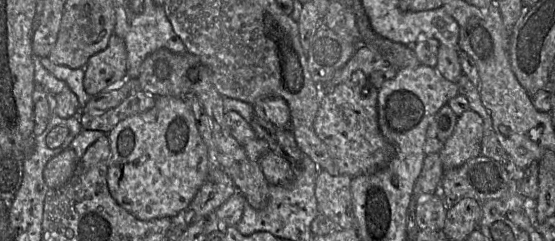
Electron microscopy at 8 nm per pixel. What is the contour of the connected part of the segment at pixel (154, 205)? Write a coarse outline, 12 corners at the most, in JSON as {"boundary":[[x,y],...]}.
{"boundary":[[185,98],[109,133],[107,182],[140,220],[174,218],[208,178]]}

